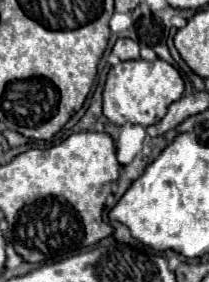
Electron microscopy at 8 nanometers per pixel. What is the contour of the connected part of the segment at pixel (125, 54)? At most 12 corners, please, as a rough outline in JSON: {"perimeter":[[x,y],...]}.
{"perimeter":[[119,38],[113,54],[119,60],[137,60],[139,44],[129,38]]}

